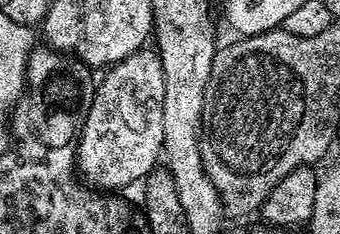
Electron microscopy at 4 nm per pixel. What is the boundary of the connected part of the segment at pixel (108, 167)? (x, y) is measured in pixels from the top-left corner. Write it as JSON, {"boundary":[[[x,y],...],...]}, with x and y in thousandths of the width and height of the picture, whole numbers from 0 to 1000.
{"boundary":[[[409,214],[376,231],[347,274],[321,278],[309,295],[300,359],[285,363],[276,423],[265,436],[265,462],[253,474],[253,521],[241,538],[241,577],[229,585],[229,662],[224,671],[224,718],[244,756],[256,752],[268,769],[262,782],[288,812],[359,812],[368,786],[382,786],[391,769],[415,774],[421,761],[441,748],[444,735],[456,731],[462,692],[471,684],[471,654],[476,650],[476,611],[482,607],[482,299],[476,295],[476,252],[468,248],[462,218],[441,214]]]}

